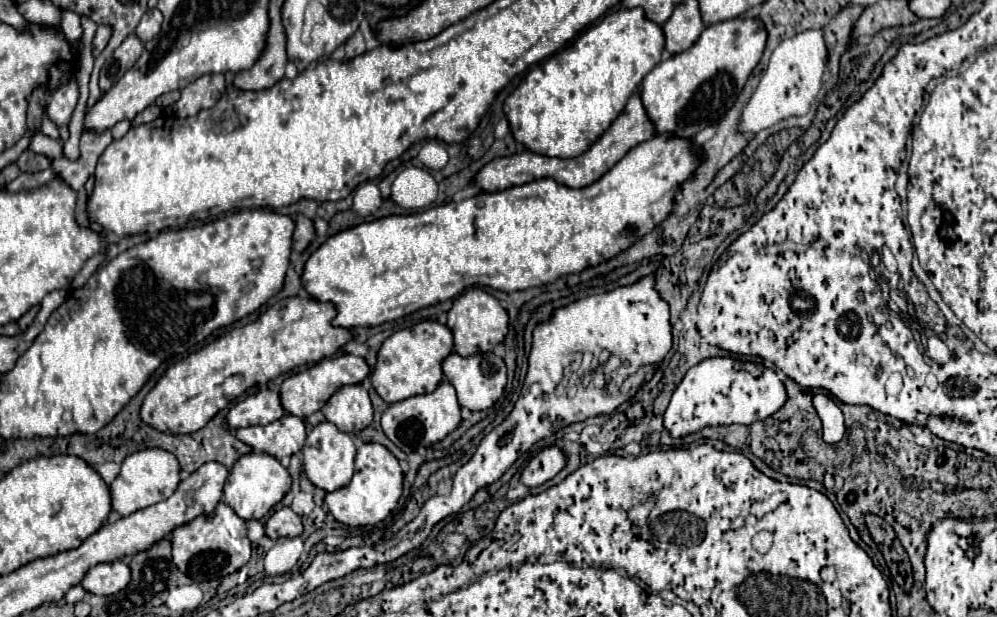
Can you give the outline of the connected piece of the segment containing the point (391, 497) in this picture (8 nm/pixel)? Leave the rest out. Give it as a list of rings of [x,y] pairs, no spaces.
[[[361,444],[355,456],[355,474],[351,482],[325,496],[325,504],[337,522],[347,526],[373,526],[383,522],[397,506],[403,494],[403,470],[399,460],[381,444]]]

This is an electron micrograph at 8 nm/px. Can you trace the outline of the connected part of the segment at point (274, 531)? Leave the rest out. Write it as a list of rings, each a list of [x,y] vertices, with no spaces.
[[[283,506],[281,510],[273,512],[271,518],[265,522],[265,532],[271,540],[295,538],[295,536],[301,536],[303,524],[301,524],[301,518],[291,508]]]

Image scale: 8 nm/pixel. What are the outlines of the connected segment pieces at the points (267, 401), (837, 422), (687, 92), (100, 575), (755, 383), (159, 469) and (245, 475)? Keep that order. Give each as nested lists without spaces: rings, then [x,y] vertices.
[[[263,390],[263,392],[251,394],[245,400],[237,402],[229,410],[227,422],[231,428],[243,428],[243,426],[253,426],[253,424],[265,426],[283,416],[285,416],[285,410],[281,406],[279,392]]]
[[[815,394],[813,396],[813,406],[815,406],[815,410],[817,410],[817,414],[819,414],[821,422],[823,422],[823,440],[827,444],[837,444],[845,434],[843,412],[825,394]]]
[[[735,18],[735,20],[725,20],[725,22],[707,26],[691,48],[687,48],[685,52],[673,54],[667,60],[661,60],[643,78],[643,90],[641,90],[645,110],[651,118],[651,122],[655,124],[655,132],[657,134],[669,132],[679,138],[693,138],[699,130],[721,120],[727,114],[727,110],[735,104],[735,100],[741,94],[753,68],[759,64],[763,48],[765,48],[765,40],[767,40],[767,32],[765,32],[765,26],[761,24],[761,20]]]
[[[115,560],[115,562],[107,562],[107,564],[97,564],[93,566],[81,586],[91,592],[91,594],[99,594],[99,596],[111,596],[121,592],[131,580],[131,570],[123,560]]]
[[[705,358],[697,366],[689,368],[677,390],[673,392],[673,398],[669,402],[669,408],[665,412],[665,428],[671,432],[673,438],[687,436],[691,432],[697,432],[705,426],[719,426],[719,424],[753,424],[757,420],[765,420],[771,414],[775,414],[787,400],[787,390],[785,384],[779,380],[775,370],[763,368],[761,376],[753,376],[751,372],[737,368],[735,358]]]
[[[147,448],[147,450],[139,450],[139,452],[127,456],[123,460],[119,476],[111,484],[113,510],[119,512],[121,516],[129,516],[141,508],[153,506],[153,504],[169,498],[181,480],[179,472],[181,472],[181,468],[179,468],[177,458],[163,448]]]
[[[251,452],[241,456],[229,472],[225,482],[225,502],[235,510],[235,514],[243,520],[261,520],[291,488],[291,476],[287,468],[279,464],[277,458],[261,452]]]

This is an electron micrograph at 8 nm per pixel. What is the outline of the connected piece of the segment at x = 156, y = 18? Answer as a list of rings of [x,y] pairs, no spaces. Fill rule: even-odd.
[[[157,8],[147,10],[145,16],[141,18],[141,22],[137,24],[135,34],[139,36],[141,42],[149,42],[149,40],[153,40],[153,38],[159,34],[161,22],[163,22],[163,14],[161,14]]]

